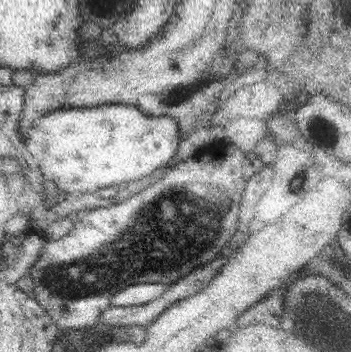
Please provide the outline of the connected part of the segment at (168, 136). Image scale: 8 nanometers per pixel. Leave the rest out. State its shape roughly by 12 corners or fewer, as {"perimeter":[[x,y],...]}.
{"perimeter":[[62,109],[26,146],[46,196],[135,188],[180,157],[169,117]]}

